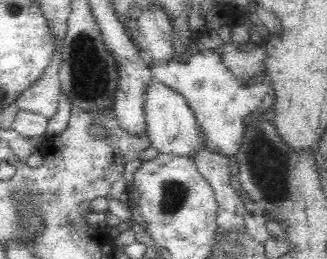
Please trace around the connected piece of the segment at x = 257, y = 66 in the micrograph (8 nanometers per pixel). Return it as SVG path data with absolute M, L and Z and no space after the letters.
M228 41L223 46L223 57L225 63L229 66L230 70L234 71L240 78L246 76L254 76L260 70L265 70L264 66L264 47L256 46L250 52L243 52L237 49L241 45L235 45Z

